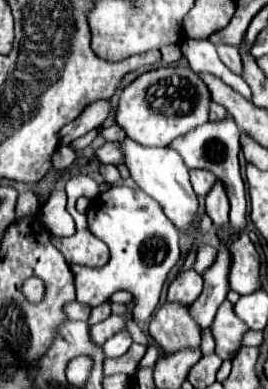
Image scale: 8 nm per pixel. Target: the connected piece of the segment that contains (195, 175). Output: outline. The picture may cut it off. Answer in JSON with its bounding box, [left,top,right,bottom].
[189,168,215,198]

